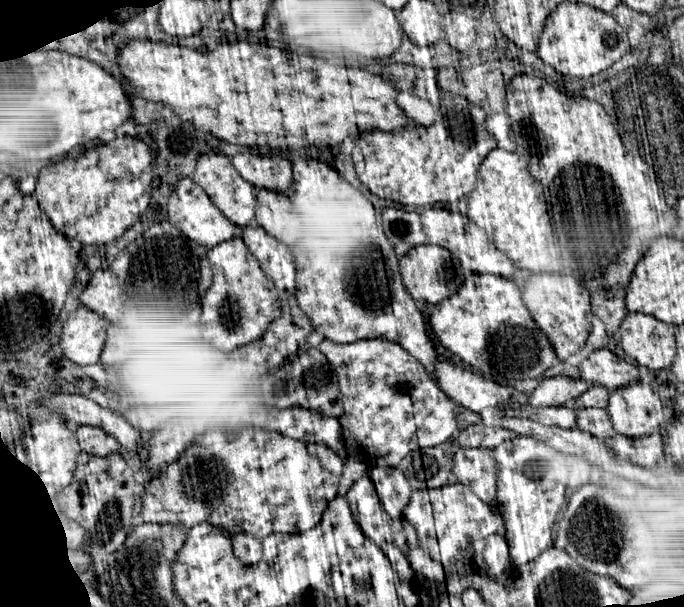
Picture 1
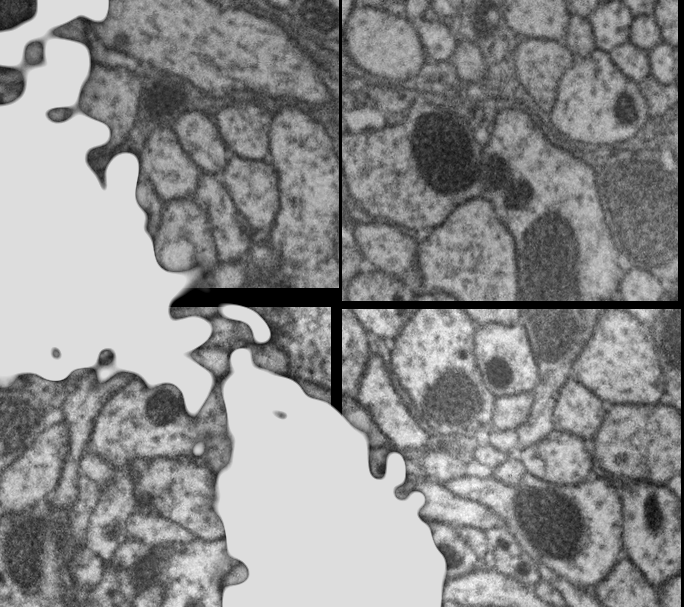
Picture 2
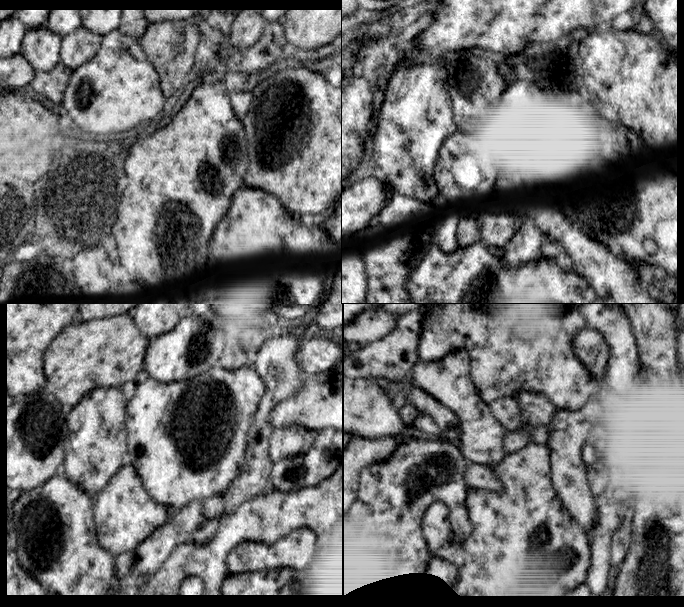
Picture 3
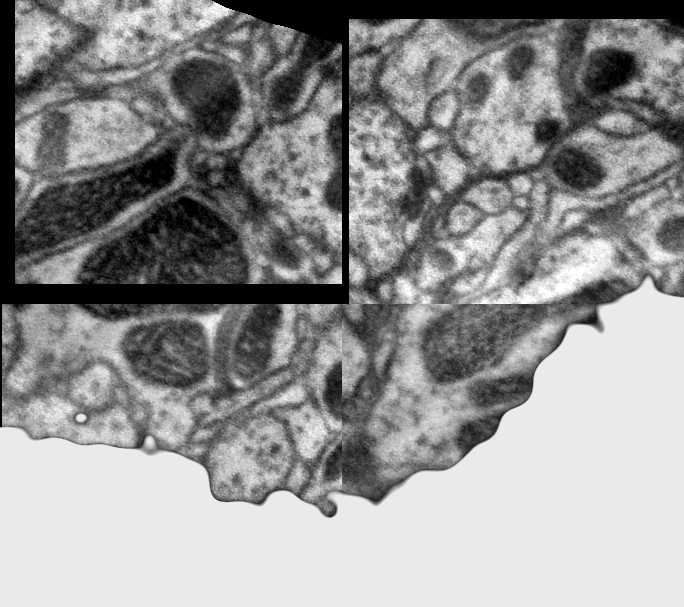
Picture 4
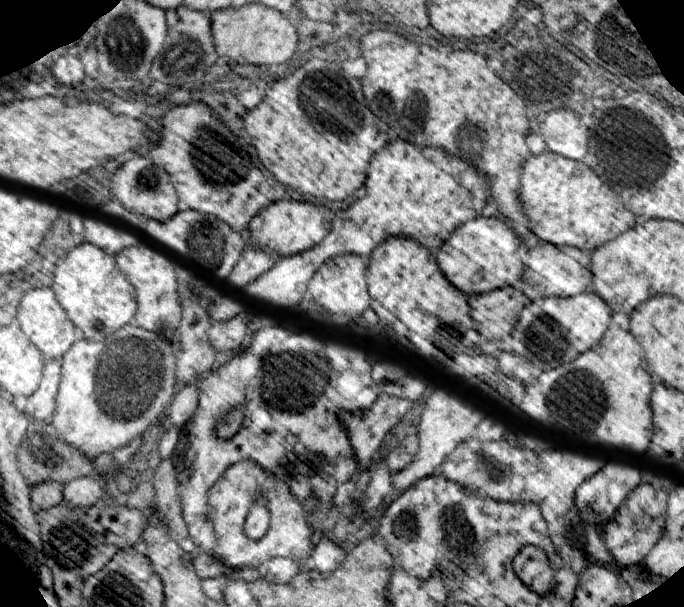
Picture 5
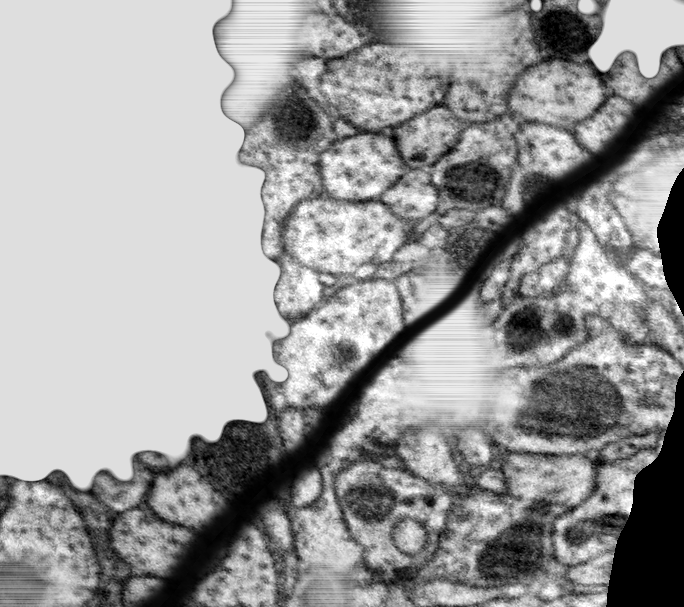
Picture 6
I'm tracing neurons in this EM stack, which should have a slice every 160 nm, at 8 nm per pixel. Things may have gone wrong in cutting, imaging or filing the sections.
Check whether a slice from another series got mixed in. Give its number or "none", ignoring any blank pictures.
4

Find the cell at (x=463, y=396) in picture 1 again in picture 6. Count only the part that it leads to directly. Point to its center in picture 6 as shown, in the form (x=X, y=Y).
(x=323, y=356)

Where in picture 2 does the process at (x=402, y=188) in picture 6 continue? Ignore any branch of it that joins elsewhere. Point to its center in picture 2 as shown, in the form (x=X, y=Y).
(x=512, y=411)

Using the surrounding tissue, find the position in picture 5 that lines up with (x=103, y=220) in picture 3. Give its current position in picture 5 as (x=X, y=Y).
(x=538, y=109)

